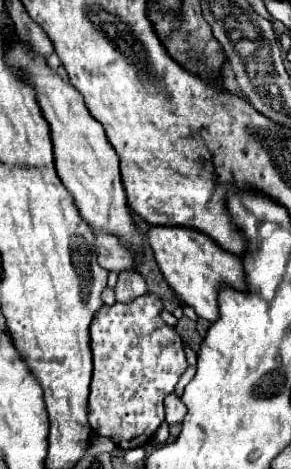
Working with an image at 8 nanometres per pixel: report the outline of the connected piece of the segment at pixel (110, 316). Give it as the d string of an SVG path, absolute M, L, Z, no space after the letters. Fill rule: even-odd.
M144 294L128 304L102 306L92 322L94 374L90 384L90 426L98 436L112 438L122 448L146 446L164 422L164 398L174 392L180 374L188 368L182 338L162 318L162 300Z

